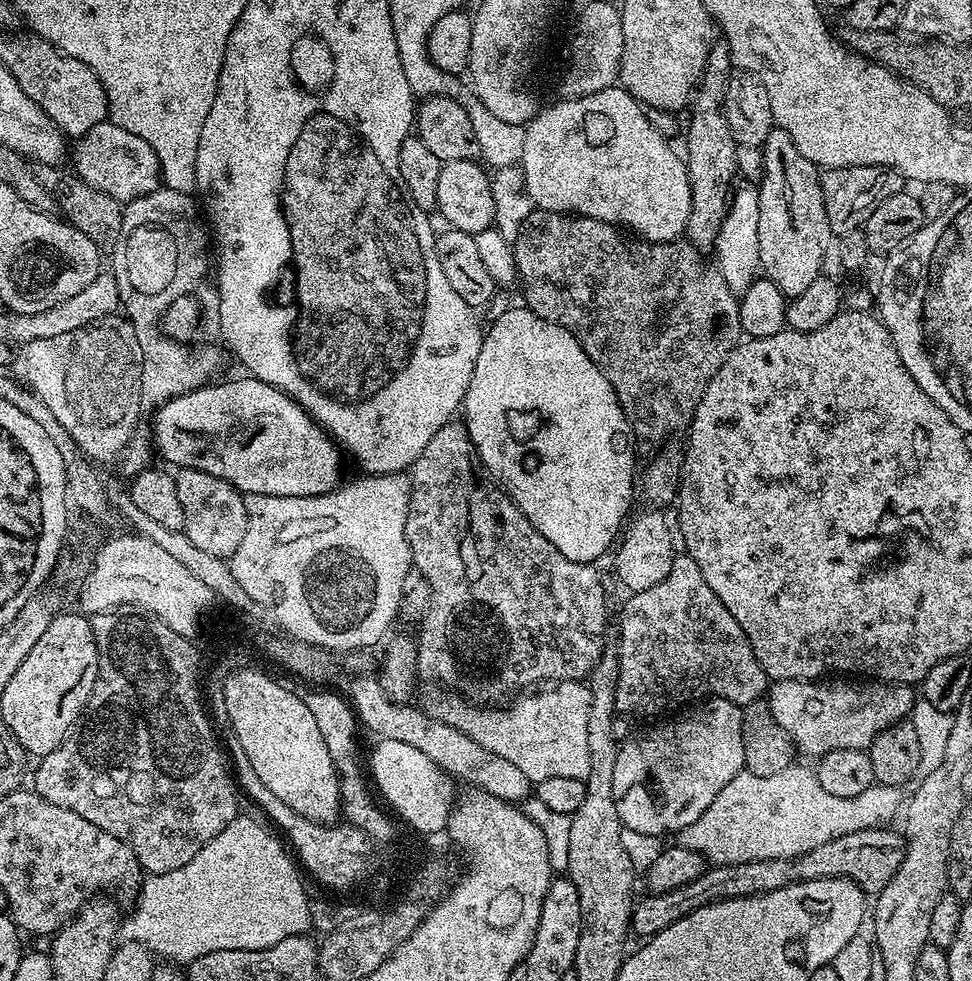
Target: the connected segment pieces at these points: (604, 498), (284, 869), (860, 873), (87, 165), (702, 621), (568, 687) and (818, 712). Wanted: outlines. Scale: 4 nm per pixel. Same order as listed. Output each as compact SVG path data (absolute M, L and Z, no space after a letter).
M519 307L502 313L489 328L487 325L482 350L478 350L478 358L474 362L474 374L470 378L470 386L464 395L462 422L468 427L468 437L474 442L476 455L480 463L484 465L485 472L489 473L493 481L504 489L507 496L516 503L518 510L522 510L522 514L526 514L526 518L530 518L530 522L538 530L538 534L542 534L542 538L546 538L546 542L550 542L558 550L562 550L562 554L566 554L566 558L570 558L574 562L590 564L599 561L599 556L608 547L609 551L617 543L618 537L633 511L634 476L632 480L632 471L636 468L638 444L632 435L632 427L626 414L622 414L622 406L614 394L614 386L610 386L606 374L602 374L602 370L598 370L598 366L594 366L594 362L590 362L586 350L582 350L582 346L562 326L538 318L529 312L527 307Z
M237 814L234 822L230 822L230 826L226 826L226 830L222 830L222 834L210 838L210 842L206 842L206 846L202 846L202 850L198 850L198 854L194 854L194 858L190 858L190 862L186 862L186 866L182 866L178 870L170 870L166 874L145 875L140 891L136 893L134 901L136 912L130 913L129 916L127 913L126 919L118 929L119 935L124 940L137 940L140 944L144 944L157 957L169 956L172 959L169 961L172 962L180 962L176 960L194 961L202 958L202 954L214 954L214 950L250 950L251 952L257 952L282 942L282 938L305 935L312 928L312 915L308 909L310 896L304 893L304 884L300 881L302 872L297 861L290 855L289 849L282 843L281 837L275 831L272 832L267 832L258 821L251 820L244 814Z
M891 827L863 828L854 830L854 834L842 834L822 846L809 852L803 852L792 860L774 858L758 862L742 862L741 864L713 864L705 867L698 878L686 882L682 886L674 886L674 890L644 894L632 906L630 932L633 937L647 938L656 936L666 926L674 926L678 918L686 918L694 910L707 904L733 900L739 896L757 896L763 892L773 892L801 880L821 880L822 878L846 878L853 880L865 894L878 894L894 878L898 866L904 857L906 843L899 831L891 832Z
M105 122L95 124L84 136L75 141L76 149L71 149L71 167L86 186L94 186L94 190L102 190L110 194L110 198L119 200L121 205L142 198L146 194L161 187L162 177L158 154L150 150L148 142L142 142L138 134L130 134L130 130L122 130L122 126Z
M686 554L676 555L670 566L670 574L666 574L658 586L633 592L627 598L629 600L620 612L620 641L614 644L618 658L617 713L629 712L632 716L656 718L671 713L676 710L671 708L687 700L703 701L717 696L743 706L765 695L770 684L768 675L762 670L758 658L754 658L754 650L746 634L742 634L742 626L734 622L734 614L730 614L730 610L722 606L718 594L710 590L702 574L702 566L698 566L694 558Z
M561 680L513 699L512 709L477 706L455 691L436 691L440 692L430 693L422 702L425 712L456 727L486 750L506 758L511 765L518 766L531 782L542 778L578 778L583 781L590 774L590 746L586 742L586 722L590 719L587 683Z
M832 678L827 682L778 680L767 689L766 702L774 714L774 722L786 730L797 753L805 752L811 758L819 758L830 750L867 750L876 735L911 713L914 695L909 685L887 682L847 684L844 680L847 679Z

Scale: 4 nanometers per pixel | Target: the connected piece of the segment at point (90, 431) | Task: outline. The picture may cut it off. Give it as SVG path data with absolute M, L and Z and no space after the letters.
M120 314L107 316L86 326L78 326L78 330L57 334L54 338L38 338L38 342L23 345L22 352L27 387L47 406L50 414L66 426L89 460L112 460L131 445L142 413L142 346L138 346L138 334L134 334L134 326L127 318Z

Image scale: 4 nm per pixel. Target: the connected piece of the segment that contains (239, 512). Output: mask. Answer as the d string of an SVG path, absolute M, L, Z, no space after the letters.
M182 468L175 473L178 486L178 503L184 515L184 535L205 553L228 560L238 550L242 537L246 535L246 506L244 496L230 482L214 478L202 470Z

